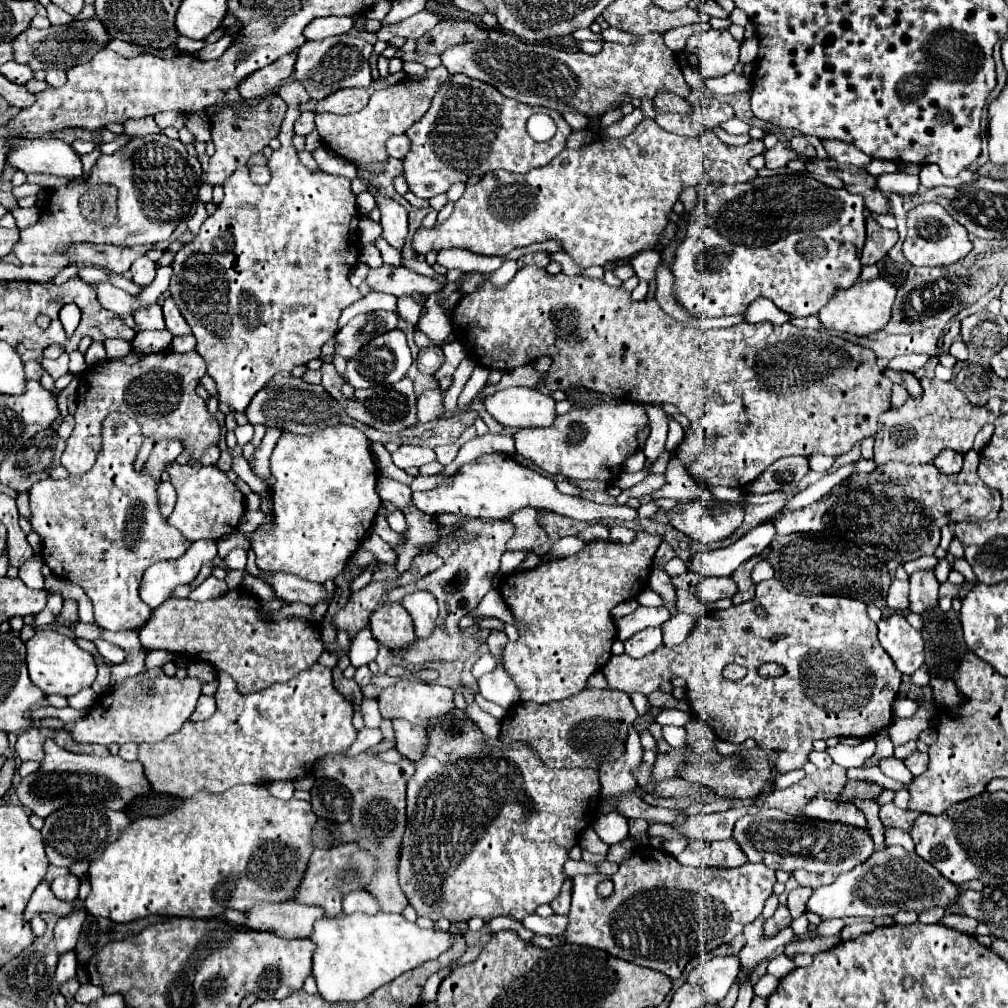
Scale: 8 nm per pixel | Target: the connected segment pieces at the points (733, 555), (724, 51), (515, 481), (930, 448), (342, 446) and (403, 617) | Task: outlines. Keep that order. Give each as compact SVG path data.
M763 523L749 533L745 533L741 539L731 543L729 547L713 549L697 553L691 559L691 571L699 575L715 575L715 577L729 577L743 561L751 559L753 555L763 553L771 539L775 537L775 529L771 523Z
M709 29L689 37L685 55L691 65L699 67L703 79L713 79L733 71L739 61L739 47L741 43L729 31Z
M487 453L487 455L477 457L475 461L463 463L455 475L447 477L435 489L413 493L413 501L421 511L429 515L453 513L453 515L481 517L481 519L509 519L511 513L525 509L525 507L533 507L539 511L541 509L553 511L553 513L579 519L579 521L595 521L601 517L627 521L627 519L637 517L637 511L631 509L629 505L597 505L591 501L583 501L581 497L563 495L557 491L551 479L547 479L545 475L537 473L531 467L517 463L507 453Z
M923 377L920 382L923 388L921 397L909 397L901 407L893 407L879 417L879 431L875 435L875 461L879 465L889 463L889 461L903 461L907 465L909 463L915 463L915 465L931 463L945 449L953 449L965 455L973 447L973 439L981 431L981 427L985 423L993 423L1001 415L1003 399L999 397L989 399L987 405L971 405L969 399L951 381L942 381L936 377Z
M333 425L333 427L323 427L315 433L309 433L309 435L295 435L295 433L283 433L283 437L277 441L273 453L271 453L271 475L275 477L275 485L273 485L273 519L275 523L271 525L269 531L255 531L251 533L251 547L257 555L257 567L263 569L263 571L285 571L285 573L293 573L301 579L307 579L307 581L313 581L313 583L325 583L329 579L335 579L347 565L347 555L351 555L351 551L355 551L355 547L359 547L361 539L365 537L365 533L371 529L373 521L375 521L375 515L377 515L377 509L381 507L381 499L375 491L375 483L377 483L377 467L373 463L373 457L371 457L371 451L369 451L369 439L367 435L357 429L357 427L351 427L351 425Z
M383 603L373 611L369 629L381 645L393 651L415 639L413 619L401 603Z

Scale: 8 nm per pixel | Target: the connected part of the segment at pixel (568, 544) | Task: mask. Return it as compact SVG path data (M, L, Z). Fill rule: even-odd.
M565 537L565 539L559 539L545 555L539 555L539 557L541 559L545 559L545 557L565 557L565 555L579 551L581 547L583 547L583 541L579 541L577 537Z

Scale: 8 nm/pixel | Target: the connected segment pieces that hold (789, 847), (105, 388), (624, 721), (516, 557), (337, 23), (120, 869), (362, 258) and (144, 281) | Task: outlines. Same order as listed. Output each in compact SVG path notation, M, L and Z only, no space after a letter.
M759 809L757 813L741 817L735 823L733 839L739 843L741 851L747 855L747 859L751 863L765 863L767 867L781 869L787 873L793 873L795 869L805 869L811 873L829 871L833 875L841 875L841 873L847 873L851 867L867 861L873 853L873 839L869 837L867 831L859 831L859 829L843 825L843 823L827 823L827 821L805 819L801 815L789 815L779 809Z
M197 351L189 353L149 353L131 367L117 367L117 361L105 361L79 375L75 429L67 439L61 465L75 477L91 471L101 447L101 423L111 411L131 415L143 435L159 441L163 437L179 439L191 449L191 457L199 459L209 445L219 441L219 423L209 415L205 401L195 393L199 379L207 373L205 361Z
M583 689L579 695L543 705L531 701L517 703L501 721L499 737L503 741L529 743L549 767L599 767L623 755L627 731L635 719L637 711L627 693L613 689Z
M527 549L523 551L506 551L501 557L500 572L506 575L512 572L524 561L527 553Z
M327 17L327 19L315 19L315 23L307 25L307 39L309 41L319 41L325 37L333 37L333 35L343 35L353 27L353 17Z
M235 785L231 789L227 789L225 793L211 793L211 791L197 791L193 797L185 799L179 807L171 809L169 813L161 815L161 817L141 817L137 821L133 821L115 843L111 843L103 855L93 861L89 865L89 883L91 883L91 893L85 899L85 909L91 915L97 917L107 917L115 923L129 923L147 915L173 915L173 917L195 917L195 919L211 919L211 917L221 917L225 909L239 909L245 911L247 907L251 907L251 903L257 901L287 901L293 897L295 887L299 885L299 879L305 871L307 859L313 851L311 845L311 827L315 823L315 813L311 811L311 803L309 801L299 801L299 799L277 799L273 797L265 785Z
M371 243L361 245L361 249L359 249L359 263L365 263L369 267L381 267L383 259L381 259L379 249L375 245L371 245Z
M143 253L133 261L131 273L133 273L133 281L137 285L149 285L155 279L155 263Z

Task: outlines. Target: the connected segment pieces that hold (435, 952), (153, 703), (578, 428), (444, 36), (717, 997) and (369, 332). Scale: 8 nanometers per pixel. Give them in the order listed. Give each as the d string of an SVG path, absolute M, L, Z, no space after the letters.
M381 911L377 915L341 913L331 919L319 919L309 939L317 945L313 953L313 977L319 995L329 1003L361 1001L377 987L391 983L395 977L423 965L425 961L437 959L451 947L449 933L421 929L403 915Z
M161 667L145 669L135 677L125 679L119 687L101 693L93 707L83 719L79 719L69 731L79 743L155 743L163 741L167 735L179 731L179 727L189 719L195 703L201 695L201 681L195 677L177 679L169 677Z
M595 403L589 407L573 407L565 415L557 415L553 425L543 429L517 429L513 435L515 449L523 457L535 461L543 471L563 473L569 479L615 481L623 461L639 449L637 431L647 425L641 403Z
M445 19L443 23L439 23L437 27L433 27L423 37L417 39L417 51L439 55L451 43L465 43L471 39L485 39L485 37L487 37L487 29L477 27L469 19L463 19L463 21Z
M727 955L727 957L713 957L709 961L699 963L689 973L689 983L697 983L703 987L707 1003L721 1001L729 987L735 983L739 973L739 957Z
M389 311L359 313L341 331L337 331L335 351L345 359L351 359L351 355L355 355L359 347L363 347L367 341L397 327L399 327L397 313L389 313Z

